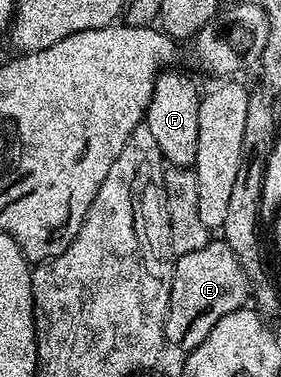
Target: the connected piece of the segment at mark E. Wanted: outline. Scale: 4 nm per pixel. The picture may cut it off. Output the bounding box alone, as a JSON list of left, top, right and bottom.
[166,239,252,351]

